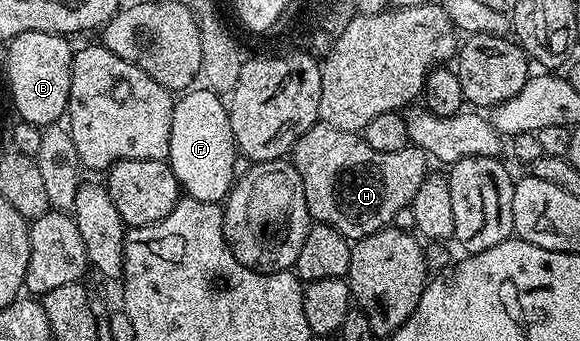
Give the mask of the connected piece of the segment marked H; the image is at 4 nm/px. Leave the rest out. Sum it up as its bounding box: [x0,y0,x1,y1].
[292,121,428,241]

